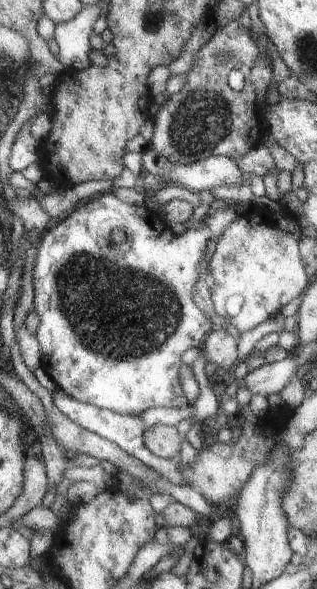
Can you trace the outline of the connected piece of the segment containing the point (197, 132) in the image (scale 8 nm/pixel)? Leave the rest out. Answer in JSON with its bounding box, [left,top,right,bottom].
[151,19,267,165]

